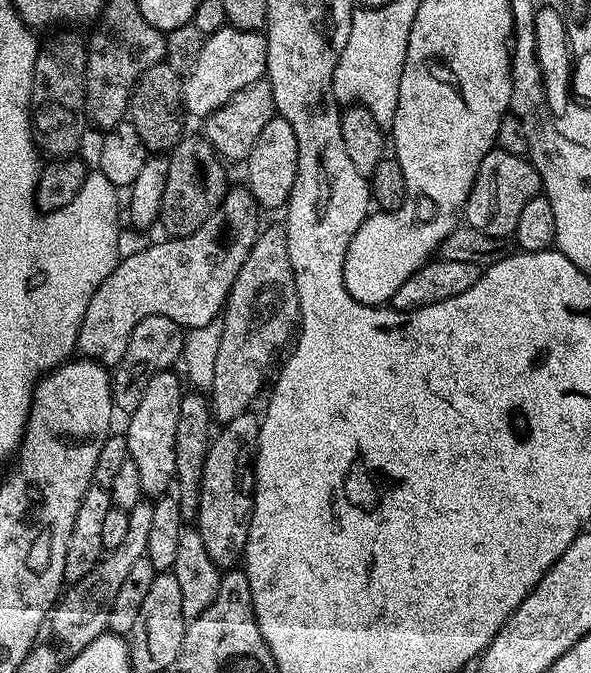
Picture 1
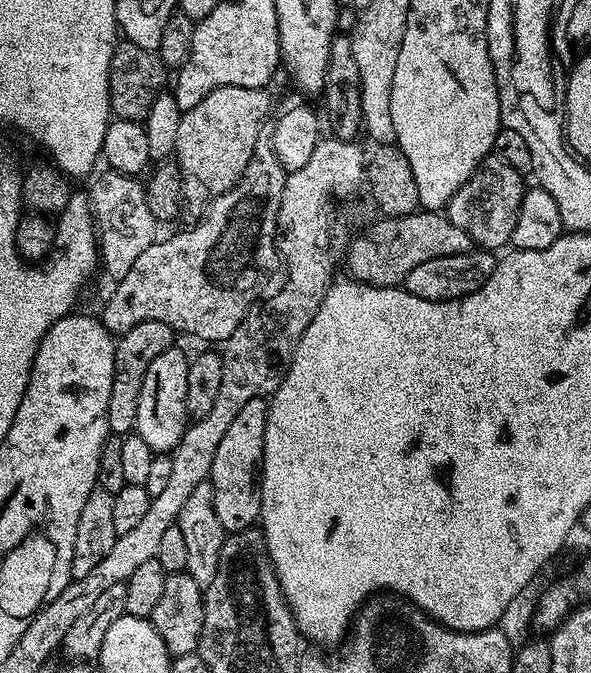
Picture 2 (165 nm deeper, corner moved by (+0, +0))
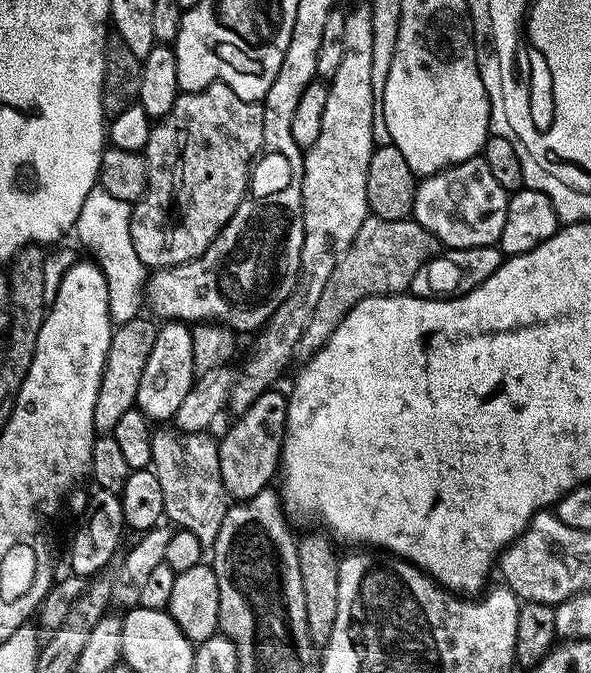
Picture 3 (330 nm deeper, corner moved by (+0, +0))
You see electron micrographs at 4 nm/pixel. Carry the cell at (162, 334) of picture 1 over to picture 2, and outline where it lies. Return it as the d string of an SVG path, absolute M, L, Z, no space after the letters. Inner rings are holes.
M151 320L138 322L138 326L130 326L116 340L114 354L114 382L110 386L110 406L106 410L108 430L111 435L125 437L135 429L138 418L138 398L142 394L142 382L146 378L146 369L150 362L158 358L166 349L173 347L174 329L166 322Z

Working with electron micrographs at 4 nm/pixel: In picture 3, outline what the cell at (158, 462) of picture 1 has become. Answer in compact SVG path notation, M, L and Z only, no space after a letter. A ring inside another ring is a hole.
M184 322L165 323L156 333L154 350L150 350L146 370L142 370L136 407L148 417L149 421L171 421L178 406L182 406L182 401L186 399L186 394L190 394L190 386L196 381L197 375L191 327Z

